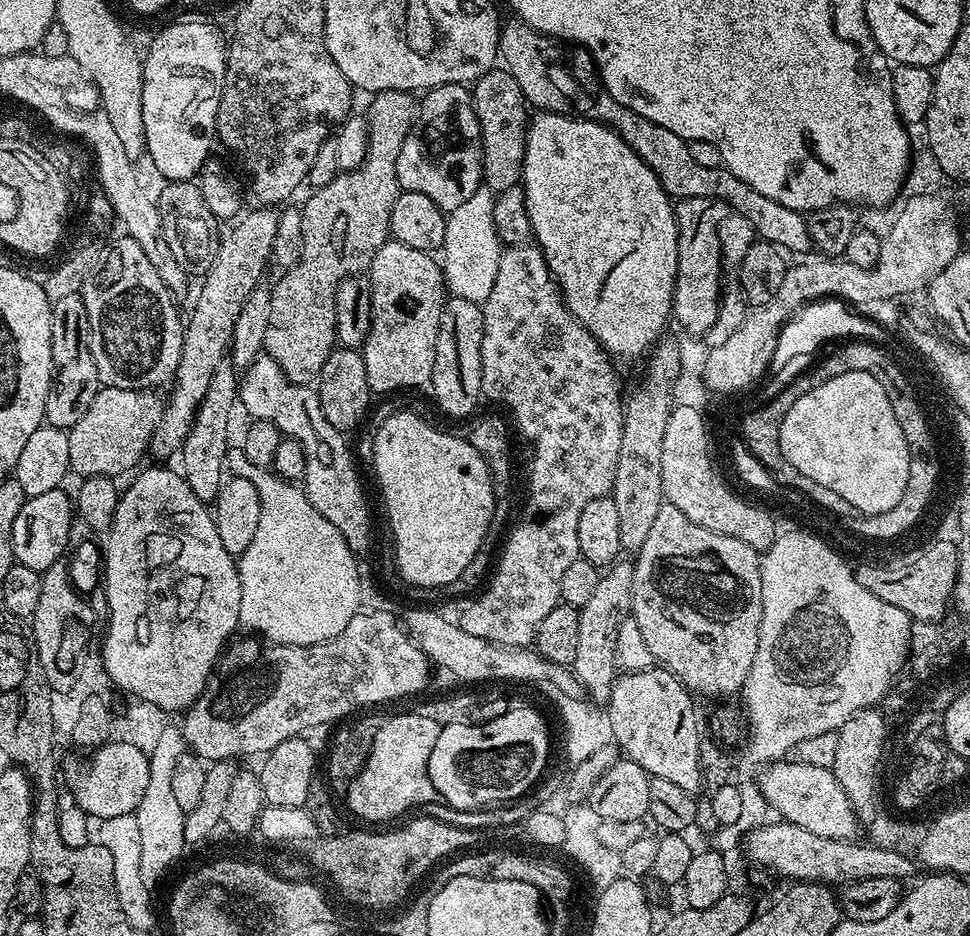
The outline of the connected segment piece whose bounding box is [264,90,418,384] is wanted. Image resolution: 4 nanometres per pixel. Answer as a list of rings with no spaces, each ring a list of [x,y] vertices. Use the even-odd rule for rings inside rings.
[[[390,90],[389,92],[377,92],[371,97],[372,105],[366,111],[366,119],[368,122],[368,149],[366,150],[366,158],[362,162],[362,166],[358,166],[349,172],[340,172],[334,178],[334,182],[326,182],[326,186],[315,189],[305,204],[302,204],[300,213],[302,214],[302,258],[298,258],[298,262],[294,267],[287,269],[283,273],[284,276],[277,284],[271,285],[272,297],[270,298],[270,326],[266,326],[266,338],[264,339],[264,352],[270,358],[274,358],[274,362],[278,362],[278,366],[282,366],[282,370],[286,374],[288,380],[293,380],[295,384],[308,384],[315,381],[319,377],[322,366],[326,362],[326,358],[337,347],[336,339],[336,295],[338,294],[338,286],[346,278],[351,276],[359,276],[367,273],[372,266],[374,254],[383,244],[390,238],[388,227],[390,226],[390,210],[394,210],[394,202],[400,197],[402,185],[398,182],[398,154],[402,154],[402,146],[406,142],[408,133],[412,131],[413,124],[416,123],[416,114],[418,111],[418,100],[411,92],[399,92],[398,90]]]

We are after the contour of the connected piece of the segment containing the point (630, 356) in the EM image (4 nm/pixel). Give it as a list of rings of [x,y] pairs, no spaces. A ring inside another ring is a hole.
[[[537,111],[528,121],[528,133],[526,134],[526,154],[524,155],[524,174],[522,187],[526,198],[526,212],[530,218],[532,235],[535,243],[548,262],[548,269],[556,284],[564,296],[564,304],[574,314],[574,318],[589,337],[592,336],[612,356],[620,360],[636,360],[647,357],[658,341],[665,334],[664,327],[668,320],[673,319],[672,299],[674,298],[674,286],[678,274],[678,226],[676,225],[676,209],[673,197],[658,182],[654,170],[626,146],[626,142],[620,135],[607,124],[599,124],[597,120],[581,118],[579,116],[563,116],[553,112]]]

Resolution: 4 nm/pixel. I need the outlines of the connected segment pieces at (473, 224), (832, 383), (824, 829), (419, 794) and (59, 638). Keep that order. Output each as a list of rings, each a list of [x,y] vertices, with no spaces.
[[[483,184],[466,198],[462,205],[447,217],[446,238],[442,249],[442,267],[445,276],[445,287],[449,295],[464,298],[475,304],[483,305],[490,296],[498,272],[498,262],[504,246],[500,243],[497,231],[494,230],[493,202],[495,193]]]
[[[869,372],[841,374],[822,382],[822,386],[814,386],[810,393],[802,394],[802,398],[790,406],[786,418],[782,418],[780,452],[794,470],[802,470],[802,474],[814,478],[818,486],[834,490],[834,494],[850,502],[853,510],[866,516],[877,516],[898,506],[910,474],[910,454],[902,426],[894,416],[886,390],[882,390],[878,378]]]
[[[787,760],[773,761],[763,768],[758,776],[758,790],[783,821],[824,838],[852,840],[857,837],[855,834],[860,830],[860,823],[856,812],[831,769]]]
[[[408,710],[401,716],[389,715],[385,725],[377,730],[370,741],[372,749],[368,757],[364,756],[359,767],[360,780],[352,788],[352,806],[348,809],[353,817],[376,822],[381,817],[392,816],[401,808],[414,804],[418,808],[438,800],[434,782],[430,782],[428,763],[430,750],[438,742],[441,726],[431,719],[422,718],[414,710]]]
[[[63,559],[47,568],[40,578],[42,598],[38,598],[38,610],[34,610],[30,618],[32,641],[36,644],[48,687],[56,694],[68,692],[75,686],[76,656],[83,654],[88,644],[88,627],[94,624],[89,601],[76,593],[71,578],[69,565]]]

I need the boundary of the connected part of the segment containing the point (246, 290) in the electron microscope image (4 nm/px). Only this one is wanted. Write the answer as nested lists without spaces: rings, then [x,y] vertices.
[[[258,206],[254,212],[247,212],[239,217],[236,222],[238,224],[234,225],[232,228],[232,233],[225,235],[220,241],[220,249],[218,250],[218,258],[214,258],[214,266],[210,266],[210,270],[204,273],[202,279],[199,281],[200,293],[196,296],[196,305],[192,308],[192,317],[187,317],[186,327],[184,330],[184,345],[182,346],[182,354],[180,355],[180,361],[176,367],[176,374],[172,377],[170,381],[170,389],[172,388],[172,393],[169,394],[168,400],[166,396],[166,403],[164,404],[164,413],[160,416],[160,421],[158,426],[154,430],[152,435],[152,443],[150,445],[151,455],[156,456],[168,456],[172,451],[183,449],[184,439],[186,434],[190,434],[190,426],[194,422],[196,417],[196,407],[202,402],[202,398],[206,398],[206,390],[210,386],[210,378],[214,378],[214,370],[218,370],[218,362],[224,360],[230,352],[232,347],[232,335],[234,334],[234,322],[238,322],[238,314],[242,314],[242,306],[246,306],[246,302],[250,298],[250,290],[254,290],[256,284],[261,283],[265,279],[264,277],[264,267],[269,267],[272,258],[272,247],[274,246],[274,234],[278,231],[278,215],[271,207],[268,206]]]

